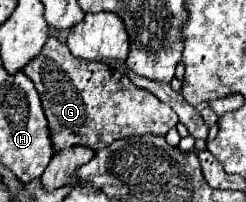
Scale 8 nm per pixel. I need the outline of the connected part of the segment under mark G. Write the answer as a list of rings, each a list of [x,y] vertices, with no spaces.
[[[55,36],[47,40],[43,52],[23,72],[41,96],[53,154],[71,146],[87,146],[97,152],[113,140],[131,136],[165,136],[179,122],[169,104],[147,90],[139,90],[125,74],[119,74],[103,62],[85,62],[71,56],[67,44]]]

